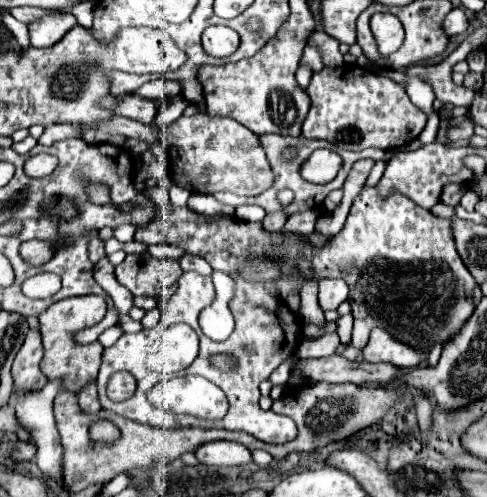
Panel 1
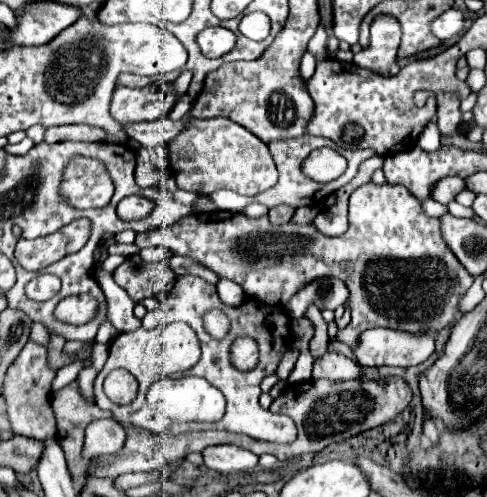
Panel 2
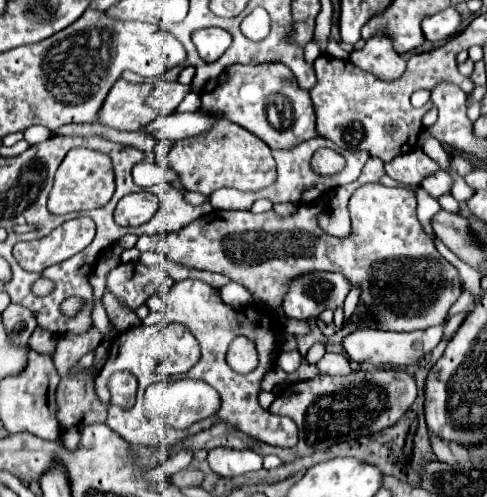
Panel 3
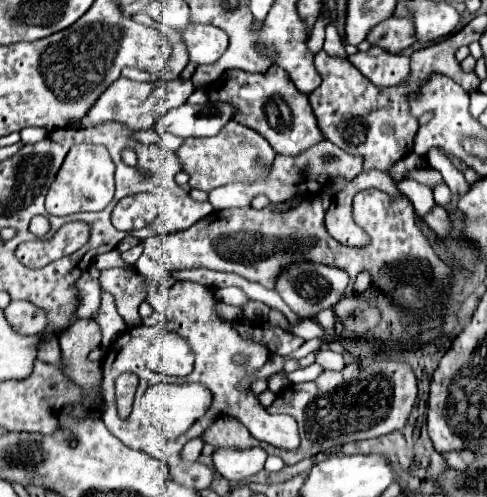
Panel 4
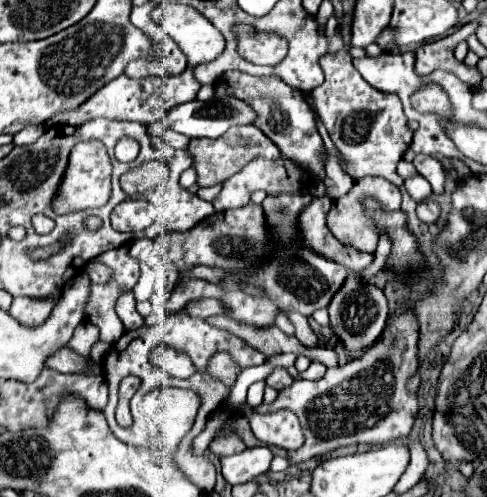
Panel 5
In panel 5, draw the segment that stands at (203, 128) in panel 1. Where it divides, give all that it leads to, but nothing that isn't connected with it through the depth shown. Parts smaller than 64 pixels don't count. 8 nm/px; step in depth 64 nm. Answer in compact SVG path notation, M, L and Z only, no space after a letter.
M248 126L248 130L230 128L228 132L224 132L224 136L216 138L216 140L208 140L208 138L192 140L186 150L192 156L192 168L196 170L196 176L198 176L196 182L200 188L226 182L230 176L238 174L256 156L264 156L264 158L272 158L272 160L280 156L280 150L276 148L276 144L272 144L272 140L268 136L264 136L256 126Z

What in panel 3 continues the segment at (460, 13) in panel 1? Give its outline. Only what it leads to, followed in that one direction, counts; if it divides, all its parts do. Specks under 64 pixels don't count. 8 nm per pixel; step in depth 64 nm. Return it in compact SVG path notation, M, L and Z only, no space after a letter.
M446 8L422 22L422 30L426 40L438 42L438 40L448 40L452 38L462 24L460 14L454 8Z

